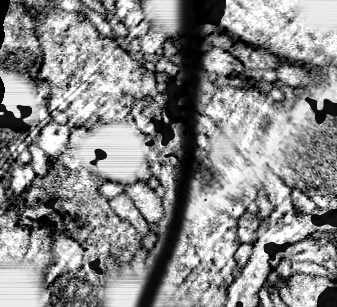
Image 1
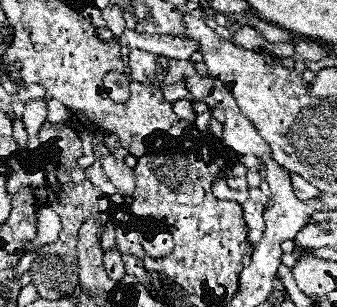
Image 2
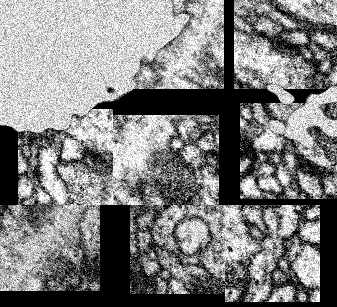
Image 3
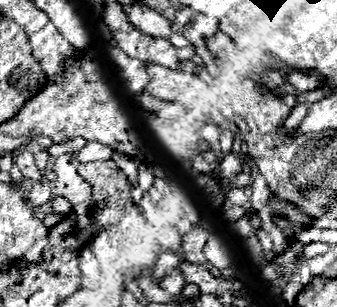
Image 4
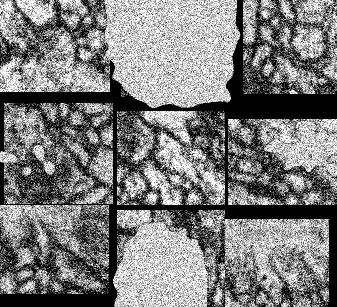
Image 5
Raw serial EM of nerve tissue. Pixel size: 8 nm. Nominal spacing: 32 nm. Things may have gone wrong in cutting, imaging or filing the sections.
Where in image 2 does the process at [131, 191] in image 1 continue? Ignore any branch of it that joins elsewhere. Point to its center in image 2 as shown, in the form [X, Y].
[124, 178]

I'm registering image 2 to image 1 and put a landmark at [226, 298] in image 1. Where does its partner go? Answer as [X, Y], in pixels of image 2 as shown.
[235, 284]

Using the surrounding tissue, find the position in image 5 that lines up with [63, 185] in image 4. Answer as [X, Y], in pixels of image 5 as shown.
[261, 277]

